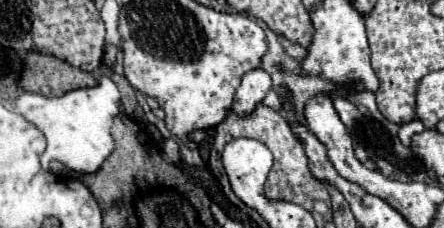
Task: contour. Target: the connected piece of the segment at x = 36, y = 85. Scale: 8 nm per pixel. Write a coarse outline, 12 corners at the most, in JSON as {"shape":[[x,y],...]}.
{"shape":[[30,53],[20,89],[60,97],[94,87],[92,73],[62,59]]}

